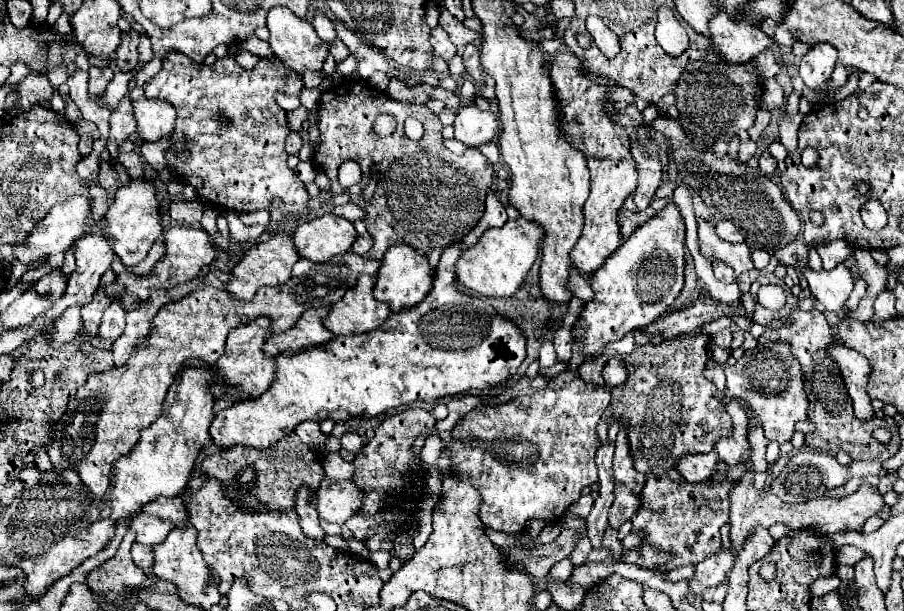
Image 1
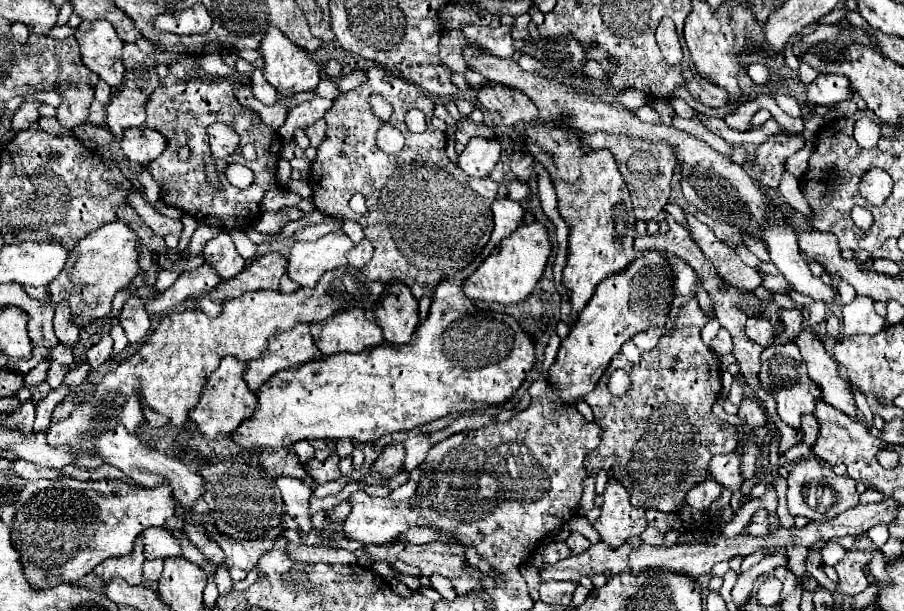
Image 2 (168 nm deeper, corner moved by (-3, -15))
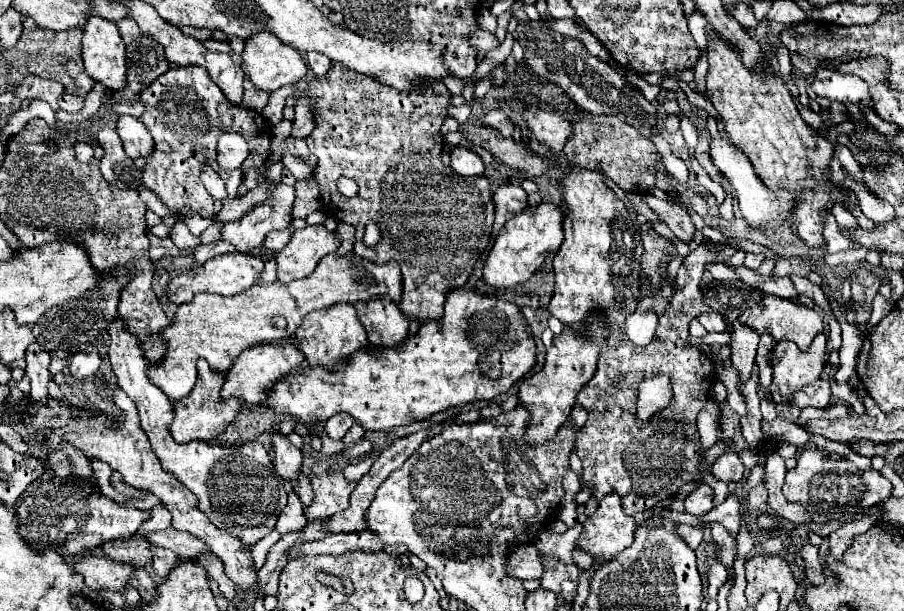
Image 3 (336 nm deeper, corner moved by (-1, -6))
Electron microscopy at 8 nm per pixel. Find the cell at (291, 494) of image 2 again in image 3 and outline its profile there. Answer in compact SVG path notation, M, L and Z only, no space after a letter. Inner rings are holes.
M278 432L272 436L272 444L274 444L274 466L276 466L276 472L286 482L296 482L298 476L302 474L302 452L298 448L294 448L288 442L288 438L284 438Z

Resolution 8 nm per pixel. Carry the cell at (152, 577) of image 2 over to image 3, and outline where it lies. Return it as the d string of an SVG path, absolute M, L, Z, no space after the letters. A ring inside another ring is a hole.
M154 548L154 560L152 560L152 564L154 564L154 572L158 576L164 578L176 562L178 562L178 556L174 552L166 552L164 548Z

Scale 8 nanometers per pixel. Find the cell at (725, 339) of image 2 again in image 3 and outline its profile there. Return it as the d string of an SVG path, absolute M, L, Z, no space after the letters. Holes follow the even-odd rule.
M710 310L708 314L702 314L698 320L708 332L726 332L726 324L722 320L722 314L716 312L716 310Z

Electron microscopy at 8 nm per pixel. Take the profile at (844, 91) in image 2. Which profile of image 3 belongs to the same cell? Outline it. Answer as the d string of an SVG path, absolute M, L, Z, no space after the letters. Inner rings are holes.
M820 68L814 74L812 80L812 90L818 96L826 96L828 100L836 102L866 102L870 106L870 96L868 96L868 86L862 78L854 74L840 74L830 68Z

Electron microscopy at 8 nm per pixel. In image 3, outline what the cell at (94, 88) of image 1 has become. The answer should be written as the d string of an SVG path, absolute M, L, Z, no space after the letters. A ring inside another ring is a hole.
M28 74L24 82L16 88L18 98L28 98L28 100L46 100L54 110L58 110L58 98L66 92L66 88L50 78L40 78L36 74Z

